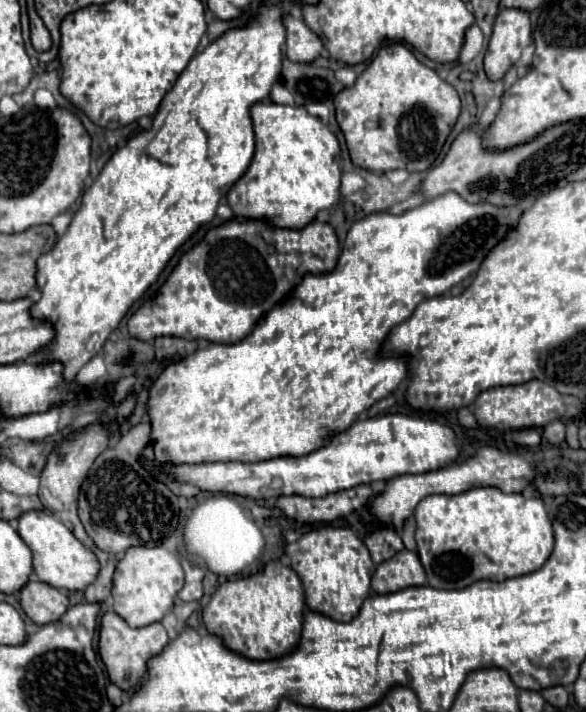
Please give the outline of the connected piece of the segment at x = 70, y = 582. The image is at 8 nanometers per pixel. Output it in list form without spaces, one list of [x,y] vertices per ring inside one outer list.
[[[30,511],[24,513],[18,519],[20,527],[18,533],[26,541],[26,545],[32,549],[34,555],[34,573],[40,581],[66,591],[84,591],[88,585],[92,585],[100,573],[100,561],[98,557],[84,547],[72,531],[62,525],[52,513],[46,511]]]

